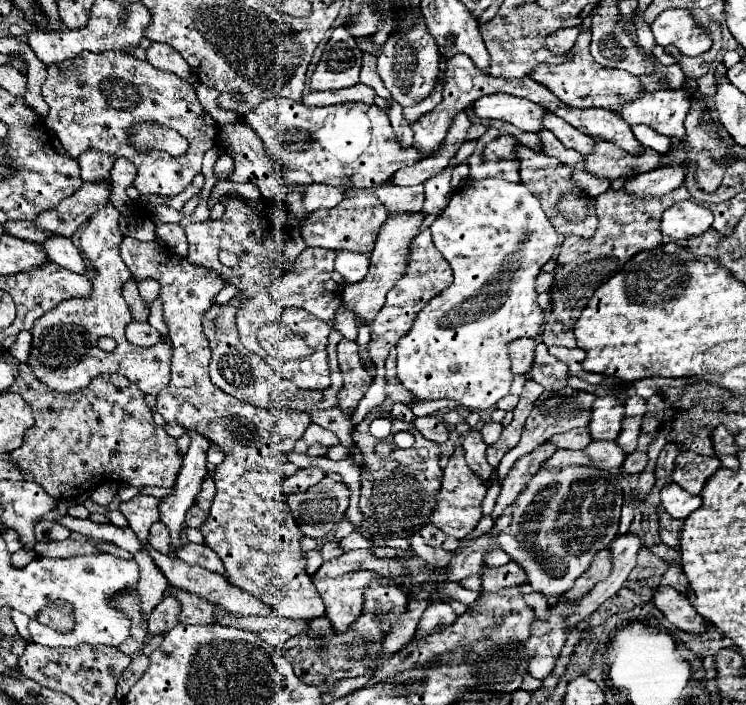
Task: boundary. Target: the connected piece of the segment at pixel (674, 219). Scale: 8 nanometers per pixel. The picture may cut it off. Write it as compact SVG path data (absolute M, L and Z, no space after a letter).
M678 202L662 216L662 234L672 240L688 240L712 228L714 216L706 206L696 202Z

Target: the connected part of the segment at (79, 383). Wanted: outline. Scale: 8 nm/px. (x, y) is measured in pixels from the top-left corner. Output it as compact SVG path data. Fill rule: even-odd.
M106 204L94 218L90 218L84 226L80 236L82 252L86 254L88 262L96 268L96 278L92 280L92 294L90 298L72 298L56 306L54 310L46 312L42 318L36 320L32 332L32 352L28 366L38 376L40 382L50 386L58 392L78 392L90 384L92 378L98 374L122 374L132 380L144 394L158 394L170 382L170 358L172 346L160 340L152 348L138 348L132 346L126 336L124 328L130 324L130 308L122 298L122 284L132 278L130 270L120 258L120 242L122 232L118 228L120 212ZM100 336L112 336L116 340L114 352L104 352L96 346Z

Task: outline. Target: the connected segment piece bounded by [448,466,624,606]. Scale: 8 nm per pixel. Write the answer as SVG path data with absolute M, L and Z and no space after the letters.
M566 466L562 470L540 468L534 474L534 478L526 484L526 490L518 496L518 502L514 502L514 506L506 506L504 514L496 520L492 528L492 536L482 536L464 542L464 546L454 552L452 562L448 566L448 580L460 582L470 574L482 574L486 550L498 546L526 570L532 588L544 594L550 606L556 606L558 602L566 600L564 598L566 590L570 590L570 586L574 586L574 580L590 568L590 562L596 558L596 554L608 548L608 544L616 538L622 504L624 504L624 496L622 496L620 480L608 470L600 470L596 466Z

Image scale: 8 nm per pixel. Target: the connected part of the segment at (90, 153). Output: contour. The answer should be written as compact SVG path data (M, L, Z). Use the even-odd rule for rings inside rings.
M86 150L86 154L80 154L78 158L80 170L82 170L82 180L92 182L94 180L94 166L104 166L104 160L114 160L108 154L98 154L98 150Z

